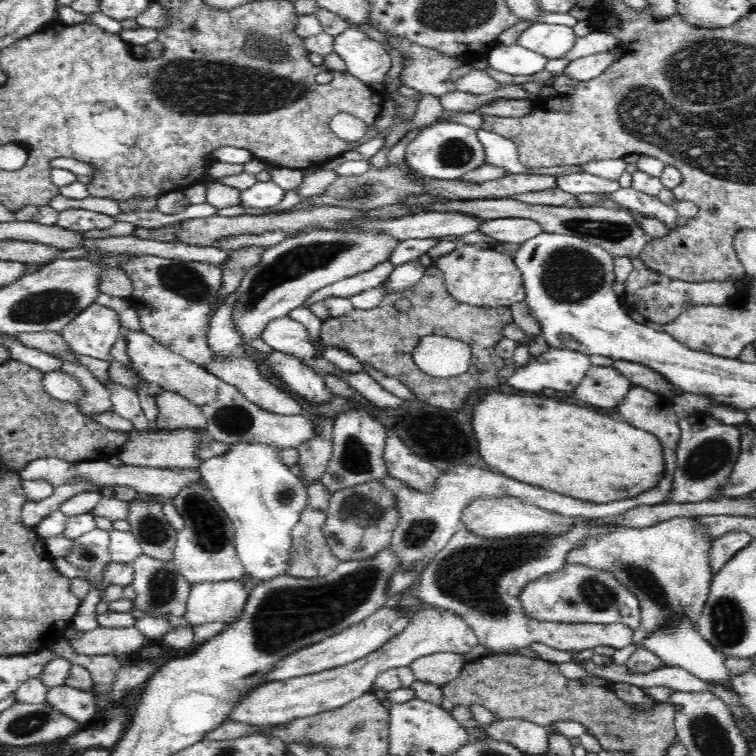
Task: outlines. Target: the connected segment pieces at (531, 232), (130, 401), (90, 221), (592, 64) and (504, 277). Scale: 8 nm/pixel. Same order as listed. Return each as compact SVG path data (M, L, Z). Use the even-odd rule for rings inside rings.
M498 218L485 220L478 232L500 243L522 244L542 234L543 229L538 222L526 218Z
M108 376L108 381L104 383L104 387L110 393L115 412L122 418L132 422L136 430L143 430L141 433L144 434L146 430L153 428L150 420L146 418L146 413L141 407L141 402L136 392L128 390L127 386L123 384L114 382L111 380L111 376Z
M78 208L59 212L55 226L84 233L94 229L109 229L116 222L108 214L99 214L98 212Z
M610 52L584 56L584 58L566 63L566 67L561 72L577 81L592 80L596 76L600 76L602 72L606 72L621 55L622 53Z
M458 245L450 254L438 258L435 262L428 255L420 256L424 269L435 267L443 272L448 292L454 299L476 306L510 307L511 304L526 298L526 287L522 281L522 272L518 269L511 254L496 252L495 249L480 249L471 245Z

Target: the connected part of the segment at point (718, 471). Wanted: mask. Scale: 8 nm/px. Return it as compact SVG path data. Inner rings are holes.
M699 413L678 420L678 424L681 434L676 450L677 470L672 476L672 496L664 503L699 503L717 495L729 483L740 454L740 429Z

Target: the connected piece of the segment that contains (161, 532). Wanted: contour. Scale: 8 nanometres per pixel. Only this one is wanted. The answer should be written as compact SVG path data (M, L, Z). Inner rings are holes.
M137 494L129 502L127 521L131 526L131 533L141 546L141 553L163 561L174 558L174 548L179 530L174 529L164 511L160 501L144 499Z

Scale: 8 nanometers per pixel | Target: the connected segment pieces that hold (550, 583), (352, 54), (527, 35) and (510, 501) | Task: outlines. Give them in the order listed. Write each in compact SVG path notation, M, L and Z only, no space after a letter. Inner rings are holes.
M568 564L562 570L544 574L526 584L520 605L528 617L557 623L625 624L632 630L640 626L638 599L611 573L594 570L583 564Z
M351 26L346 32L334 36L333 47L334 53L346 61L347 71L352 76L358 77L384 97L388 92L384 76L392 66L392 59L382 43Z
M536 23L521 33L516 43L548 58L562 58L572 50L576 38L572 27Z
M494 495L475 498L461 512L461 527L482 538L512 538L526 534L558 536L570 532L580 517L562 515L556 511L541 509L536 504L524 503L522 499L510 495Z

